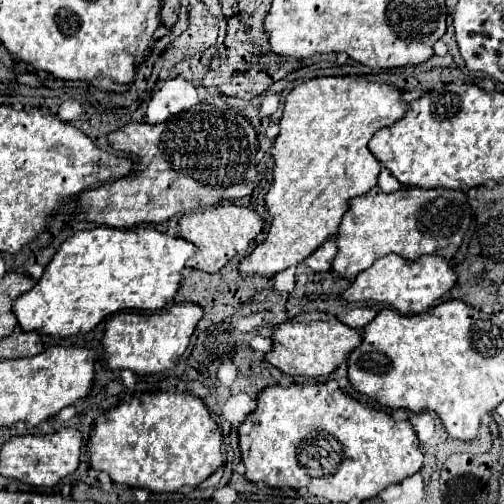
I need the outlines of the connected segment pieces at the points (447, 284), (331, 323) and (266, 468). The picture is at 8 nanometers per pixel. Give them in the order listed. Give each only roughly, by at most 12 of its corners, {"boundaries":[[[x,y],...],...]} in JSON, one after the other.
{"boundaries":[[[386,255],[344,291],[404,315],[428,311],[456,275],[444,257]],[[332,315],[290,319],[266,361],[326,377],[360,341]],[[324,383],[266,387],[246,479],[366,501],[422,467],[410,421]]]}

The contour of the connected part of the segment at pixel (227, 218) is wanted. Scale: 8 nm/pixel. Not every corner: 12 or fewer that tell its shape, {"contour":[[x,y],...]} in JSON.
{"contour":[[220,203],[180,217],[198,247],[186,267],[220,271],[264,227],[256,211]]}

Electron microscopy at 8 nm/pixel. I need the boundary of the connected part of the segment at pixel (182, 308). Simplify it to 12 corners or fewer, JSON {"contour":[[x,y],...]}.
{"contour":[[198,303],[106,321],[110,369],[168,371],[188,349]]}

